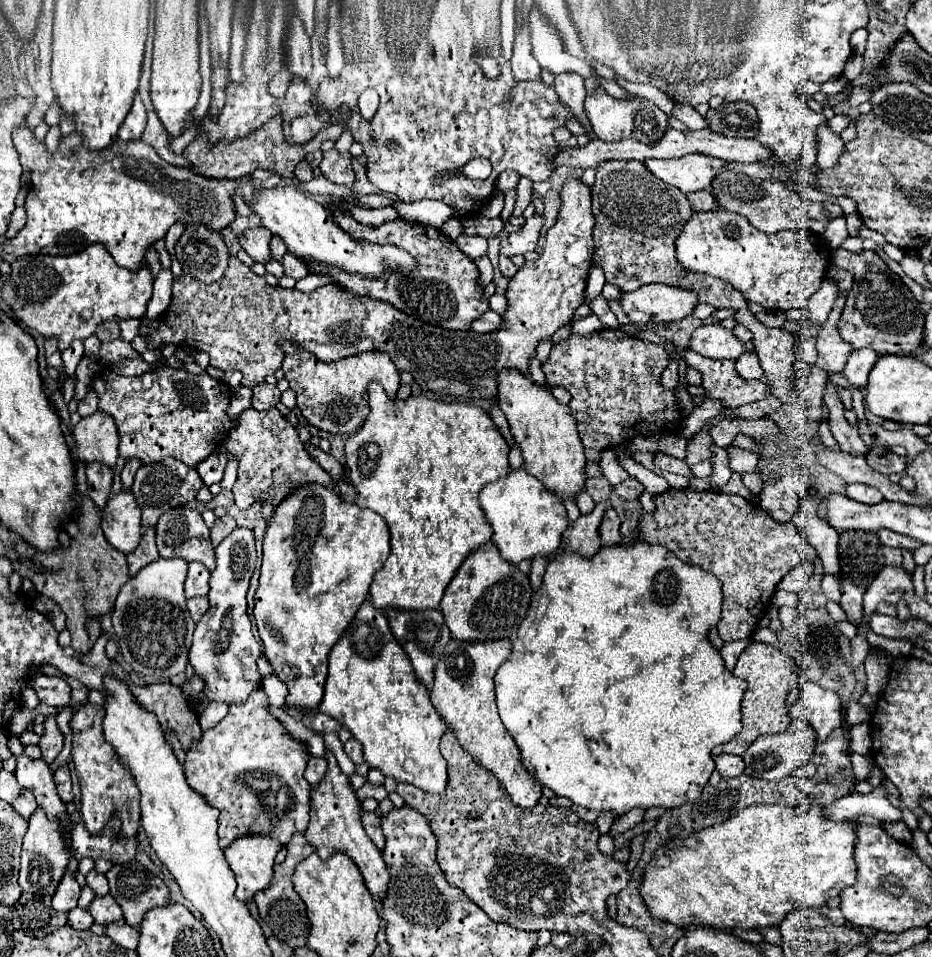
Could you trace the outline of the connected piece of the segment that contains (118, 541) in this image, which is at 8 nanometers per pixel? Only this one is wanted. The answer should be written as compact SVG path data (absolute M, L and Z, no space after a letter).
M121 491L111 495L101 519L103 533L107 541L121 553L131 553L141 541L141 509L131 491Z

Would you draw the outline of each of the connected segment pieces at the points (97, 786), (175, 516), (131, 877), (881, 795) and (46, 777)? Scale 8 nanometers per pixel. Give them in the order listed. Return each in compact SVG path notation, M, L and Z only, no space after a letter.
M83 703L73 711L71 729L73 729L73 749L71 761L75 765L75 773L81 785L81 817L91 833L99 833L107 821L117 813L121 817L123 837L133 837L139 831L139 791L135 787L135 779L131 779L131 771L123 767L119 755L113 751L111 743L107 743L103 735L103 717L105 709L95 703Z
M187 507L169 509L167 513L163 513L159 517L159 521L155 525L155 533L157 533L157 549L159 549L161 557L165 557L165 559L181 557L187 561L199 561L209 571L215 569L215 551L209 541L209 527L205 525L201 513L197 513L195 509L187 509Z
M129 863L113 865L107 873L113 899L121 905L125 921L131 927L139 927L143 915L153 907L165 907L169 903L167 885L153 873L137 867L131 871Z
M883 785L875 787L869 795L861 795L857 791L833 801L823 807L823 815L833 821L855 819L859 815L873 815L879 821L899 821L901 811L893 807L887 799L887 789Z
M19 755L15 777L25 789L29 789L35 795L39 807L45 809L49 819L59 819L59 821L63 819L69 831L73 829L65 803L57 795L57 789L53 783L53 771L49 769L47 763L43 763L43 759L31 759L27 755Z

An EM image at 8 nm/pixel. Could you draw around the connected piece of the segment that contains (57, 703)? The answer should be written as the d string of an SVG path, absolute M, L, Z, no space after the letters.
M35 675L31 677L31 685L35 693L39 695L41 703L47 703L51 707L67 707L71 699L71 689L63 677L47 677L47 675Z

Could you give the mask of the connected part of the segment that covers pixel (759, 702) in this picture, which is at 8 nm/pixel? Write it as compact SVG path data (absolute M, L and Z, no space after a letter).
M749 643L743 653L737 657L733 675L739 679L745 679L749 683L747 691L745 691L745 699L741 703L741 723L743 729L739 731L737 737L733 737L729 743L725 745L717 745L713 747L713 755L721 755L721 753L731 753L731 755L743 755L747 751L747 747L761 735L771 735L771 733L781 733L789 727L789 709L793 707L793 703L799 697L799 685L797 685L797 677L799 677L799 669L795 665L795 661L781 653L779 649L765 645L765 643Z

